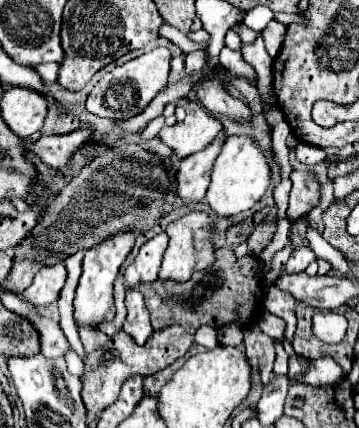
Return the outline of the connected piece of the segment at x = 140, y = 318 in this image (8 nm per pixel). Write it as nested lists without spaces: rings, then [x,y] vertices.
[[[126,290],[126,308],[128,318],[124,322],[124,332],[128,332],[138,344],[144,344],[152,332],[150,312],[146,308],[144,294],[140,290]]]

